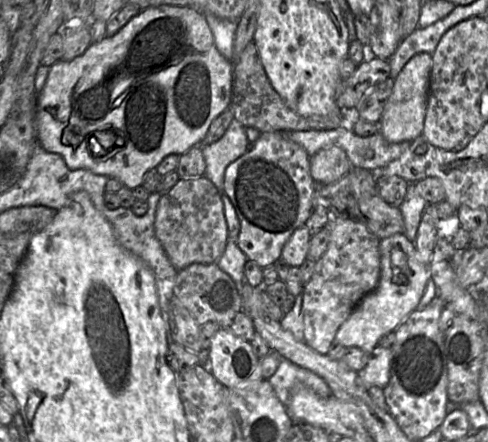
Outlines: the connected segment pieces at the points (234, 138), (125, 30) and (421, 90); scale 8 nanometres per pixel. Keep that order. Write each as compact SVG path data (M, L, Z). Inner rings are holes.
M233 119L225 134L216 142L201 147L207 177L221 193L224 192L224 174L227 166L250 148L245 127Z
M160 5L142 9L130 19L117 33L105 36L98 42L91 43L86 51L70 60L59 60L49 67L43 89L38 95L36 112L36 137L38 144L47 152L60 155L71 170L85 169L94 174L104 175L121 181L123 186L133 190L141 185L144 174L156 169L168 155L182 155L190 148L201 145L212 121L230 107L233 84L233 61L227 60L217 50L213 34L203 14L192 8L175 5ZM105 133L114 133L113 146L98 156L93 155L98 137Z
M421 52L412 57L394 78L392 93L378 122L378 131L390 143L412 142L421 136L427 108L432 55Z

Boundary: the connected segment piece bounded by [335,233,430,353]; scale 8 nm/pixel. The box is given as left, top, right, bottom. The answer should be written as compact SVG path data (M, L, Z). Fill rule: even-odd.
M396 233L380 240L380 276L376 288L367 294L354 308L349 317L339 327L335 340L344 347L357 347L370 353L378 344L379 339L394 332L399 325L417 308L425 291L427 281L430 279L428 266L423 265L416 254L416 247L404 233Z

